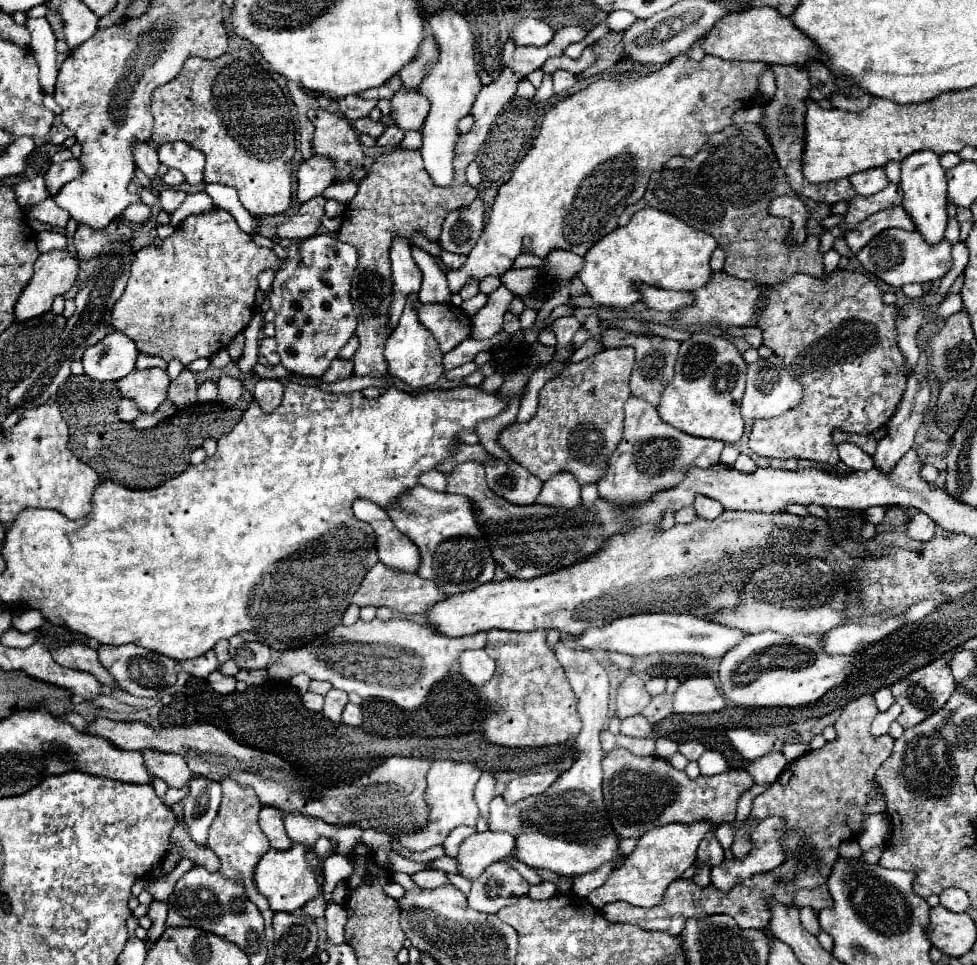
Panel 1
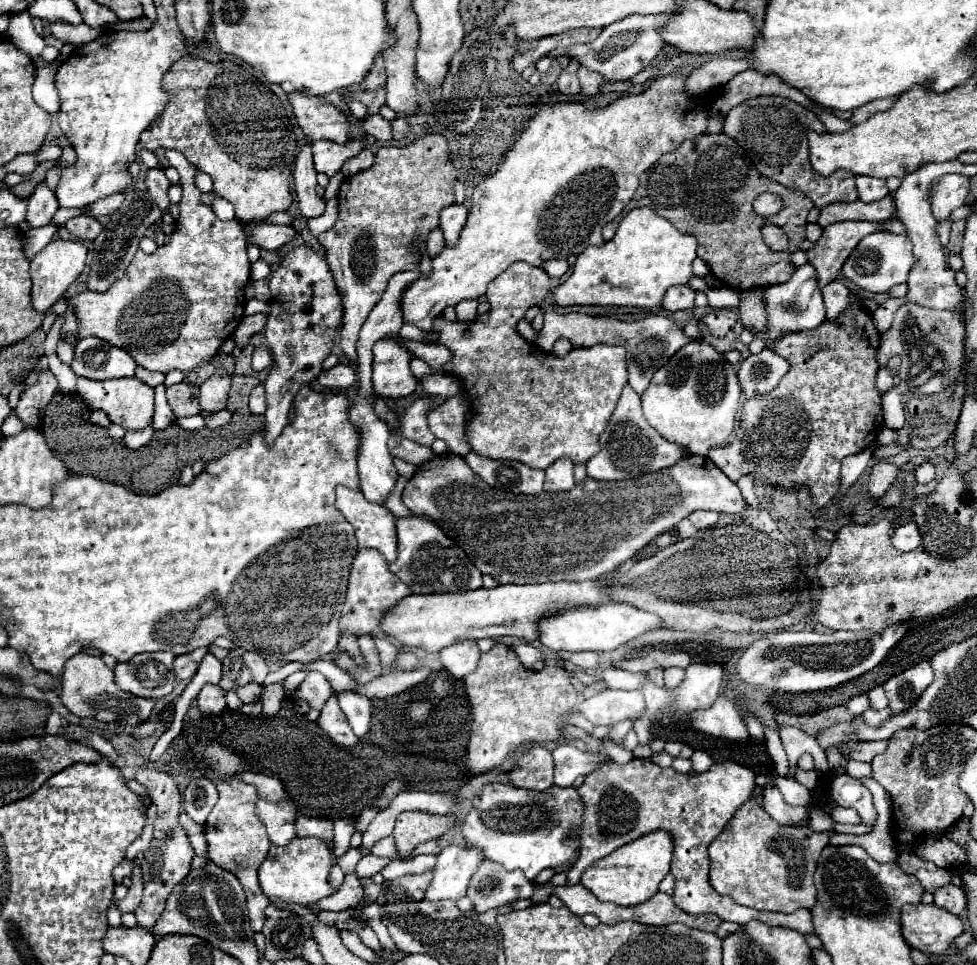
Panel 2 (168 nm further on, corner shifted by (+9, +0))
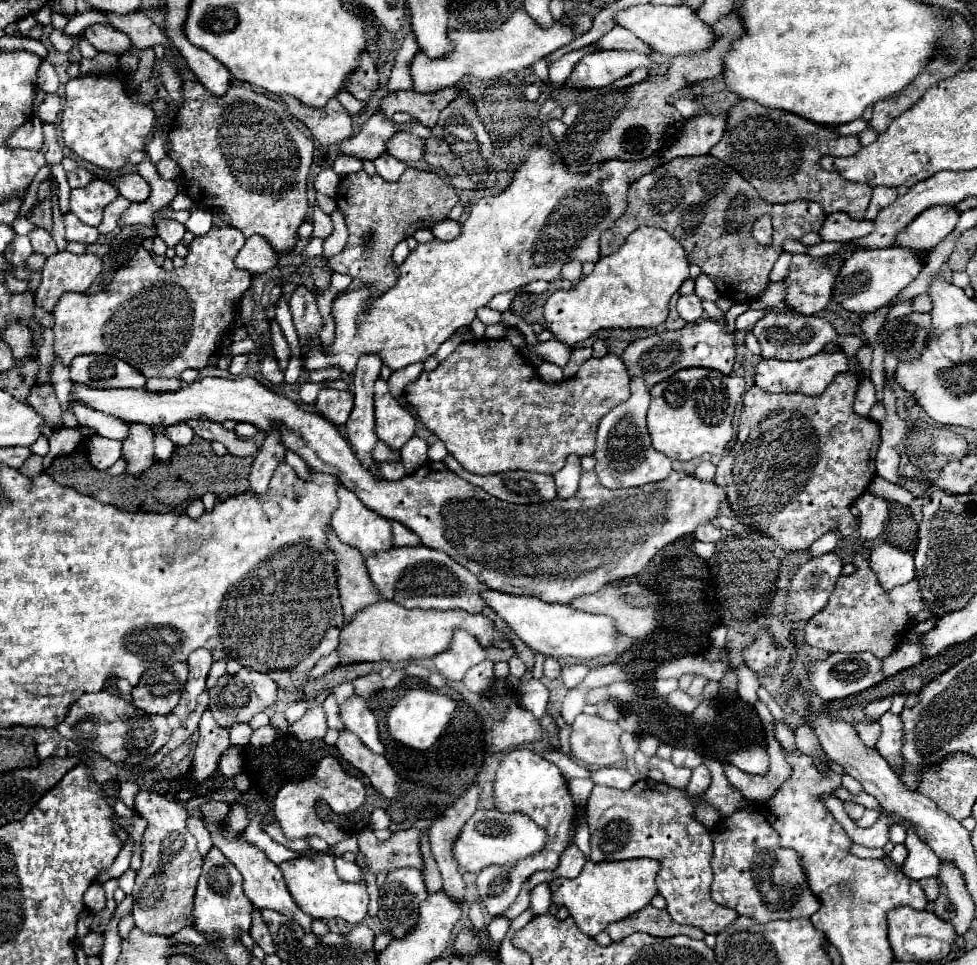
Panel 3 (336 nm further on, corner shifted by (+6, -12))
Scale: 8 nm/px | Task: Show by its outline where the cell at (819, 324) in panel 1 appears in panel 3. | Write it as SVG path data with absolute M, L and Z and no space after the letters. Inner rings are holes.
M844 372L844 374L838 374L830 384L828 388L820 394L820 396L804 396L802 393L786 392L786 393L774 393L769 394L760 390L760 388L750 388L746 394L744 394L744 408L740 412L740 418L738 418L738 438L736 438L736 444L732 446L732 450L720 460L718 464L718 470L716 470L716 484L726 492L726 498L728 498L728 504L734 512L734 516L740 518L740 522L764 536L770 536L778 548L782 548L784 552L798 552L798 550L806 550L816 538L820 538L822 534L830 532L830 530L838 530L840 536L850 536L856 528L858 528L858 522L856 522L856 516L850 512L850 506L864 494L864 490L868 488L870 480L874 478L876 474L876 466L874 466L874 458L876 458L876 452L878 452L878 446L880 446L880 428L876 422L872 422L870 418L864 418L864 416L858 416L854 414L852 410L852 402L854 402L854 394L856 394L856 388L858 388L858 378L856 374L852 372Z

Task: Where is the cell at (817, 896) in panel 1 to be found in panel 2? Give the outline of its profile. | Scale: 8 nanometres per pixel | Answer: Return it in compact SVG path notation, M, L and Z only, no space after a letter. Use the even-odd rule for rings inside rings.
M747 800L731 818L729 826L711 842L709 846L709 882L721 896L729 896L741 906L755 910L773 910L791 914L799 908L813 908L817 902L817 888L813 884L813 874L821 850L827 846L827 832L813 832L807 826L781 826L775 822L755 800Z

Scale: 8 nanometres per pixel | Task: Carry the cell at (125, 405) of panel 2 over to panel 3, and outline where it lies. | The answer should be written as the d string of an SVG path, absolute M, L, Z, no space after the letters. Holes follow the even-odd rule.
M132 424L130 436L122 442L122 458L126 460L126 472L130 476L142 476L156 462L150 426Z

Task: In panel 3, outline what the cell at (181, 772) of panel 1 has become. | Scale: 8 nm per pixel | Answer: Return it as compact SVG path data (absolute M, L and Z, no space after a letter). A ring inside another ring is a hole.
M140 792L136 796L136 812L148 822L144 832L142 866L136 874L132 890L134 920L140 930L158 934L176 934L192 926L196 882L202 870L202 856L196 848L196 838L186 828L188 812L176 800L166 800L154 792Z

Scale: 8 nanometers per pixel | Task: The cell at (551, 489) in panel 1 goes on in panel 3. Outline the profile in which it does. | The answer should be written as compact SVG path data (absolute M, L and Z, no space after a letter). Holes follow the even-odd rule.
M570 454L566 458L566 464L562 470L558 470L554 474L556 480L556 488L558 488L558 498L572 498L572 494L578 490L578 482L580 482L580 456Z

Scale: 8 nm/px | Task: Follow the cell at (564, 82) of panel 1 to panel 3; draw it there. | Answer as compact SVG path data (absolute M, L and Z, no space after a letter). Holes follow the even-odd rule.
M552 119L548 122L548 128L555 138L556 142L559 143L562 141L565 136L566 130L568 127L562 122L561 119Z

